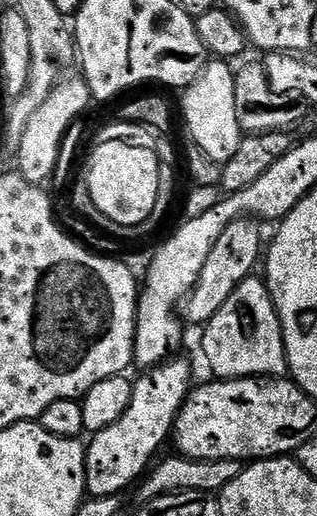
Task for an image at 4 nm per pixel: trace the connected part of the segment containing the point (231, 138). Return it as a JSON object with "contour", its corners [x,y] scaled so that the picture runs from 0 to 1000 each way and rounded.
{"contour":[[[666,118],[640,140],[574,178],[577,231],[590,236],[599,275],[609,275],[672,312],[707,320],[751,293],[773,256],[748,227],[744,190],[738,186],[741,138],[716,118]]]}

